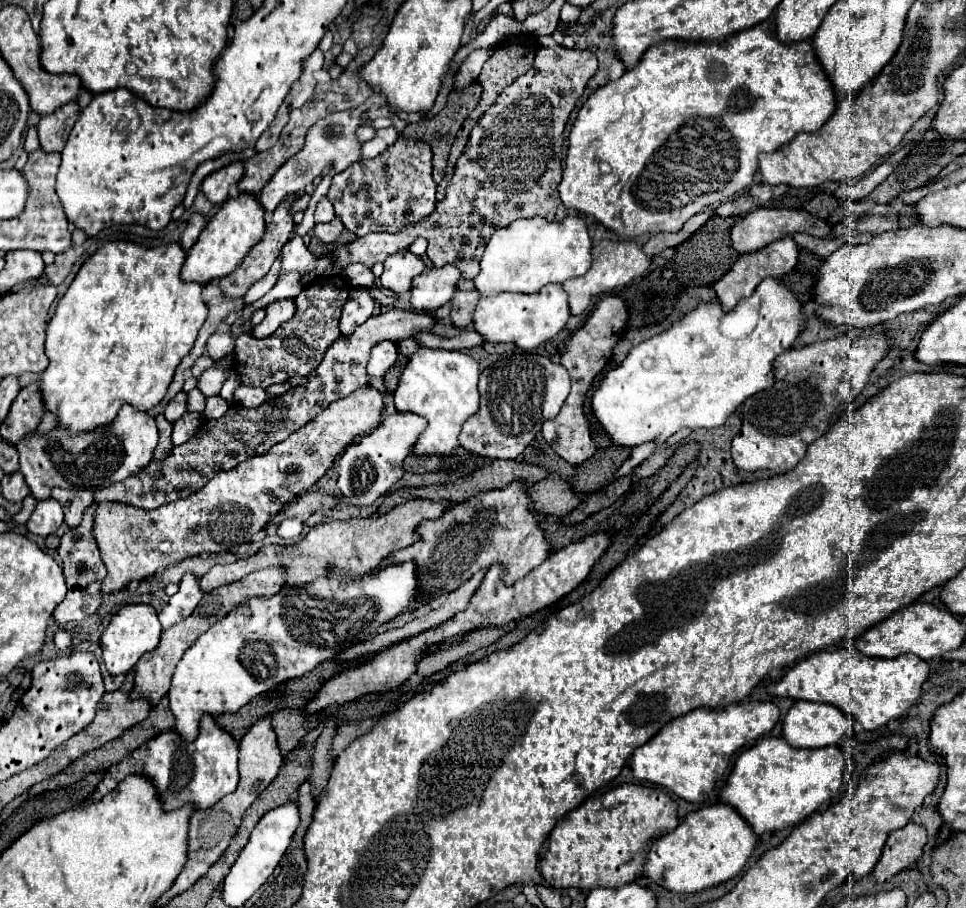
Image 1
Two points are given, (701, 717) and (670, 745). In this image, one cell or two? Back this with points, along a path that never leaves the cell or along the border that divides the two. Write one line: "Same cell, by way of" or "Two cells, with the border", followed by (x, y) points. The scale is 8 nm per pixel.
Same cell, by way of (681, 740)

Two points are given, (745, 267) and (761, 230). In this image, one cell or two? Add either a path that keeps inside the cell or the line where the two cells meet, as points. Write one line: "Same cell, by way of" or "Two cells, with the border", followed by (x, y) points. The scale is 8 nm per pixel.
Two cells, with the border (739, 255), (753, 254), (758, 252), (758, 250), (763, 250), (772, 242), (777, 242), (786, 236), (792, 237)

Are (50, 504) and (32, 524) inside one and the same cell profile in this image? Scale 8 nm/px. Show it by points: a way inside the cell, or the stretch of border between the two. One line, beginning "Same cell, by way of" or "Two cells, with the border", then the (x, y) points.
Same cell, by way of (42, 529)

